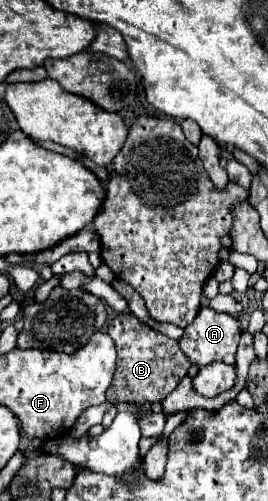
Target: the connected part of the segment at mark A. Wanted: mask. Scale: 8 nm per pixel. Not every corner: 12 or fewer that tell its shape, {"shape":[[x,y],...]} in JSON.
{"shape":[[201,308],[179,348],[193,364],[233,364],[239,322]]}

